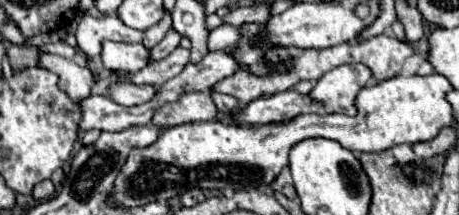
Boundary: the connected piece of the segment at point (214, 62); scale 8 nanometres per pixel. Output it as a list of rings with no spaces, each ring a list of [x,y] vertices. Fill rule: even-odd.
[[[215,51],[215,53],[207,53],[205,59],[199,65],[187,65],[187,69],[183,69],[183,73],[179,73],[179,77],[175,77],[175,81],[167,81],[167,85],[161,85],[163,93],[155,95],[155,105],[159,105],[159,101],[175,101],[175,97],[179,97],[179,89],[183,89],[183,85],[191,85],[191,89],[211,89],[217,81],[233,75],[239,69],[239,63],[233,59],[231,53],[227,51]]]

